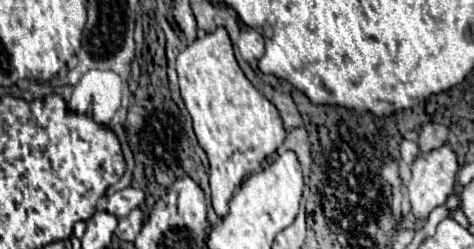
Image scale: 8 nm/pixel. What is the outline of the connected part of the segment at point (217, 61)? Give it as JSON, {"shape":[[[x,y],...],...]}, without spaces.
{"shape":[[[217,27],[213,33],[193,41],[193,45],[181,51],[177,57],[177,73],[181,99],[193,119],[197,141],[209,159],[213,209],[219,217],[225,217],[235,185],[241,183],[243,177],[259,173],[265,157],[283,145],[287,133],[275,105],[263,99],[243,75],[233,55],[229,33],[223,27]]]}

